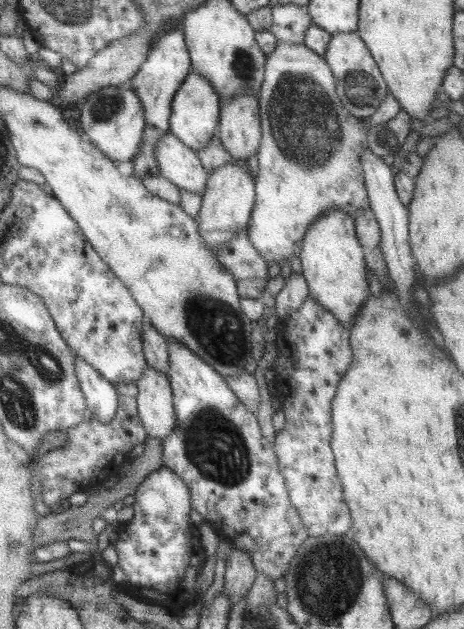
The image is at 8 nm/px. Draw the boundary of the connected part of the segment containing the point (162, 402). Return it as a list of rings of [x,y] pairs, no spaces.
[[[146,366],[144,375],[136,381],[137,413],[145,436],[164,440],[176,426],[172,393],[167,377]]]

